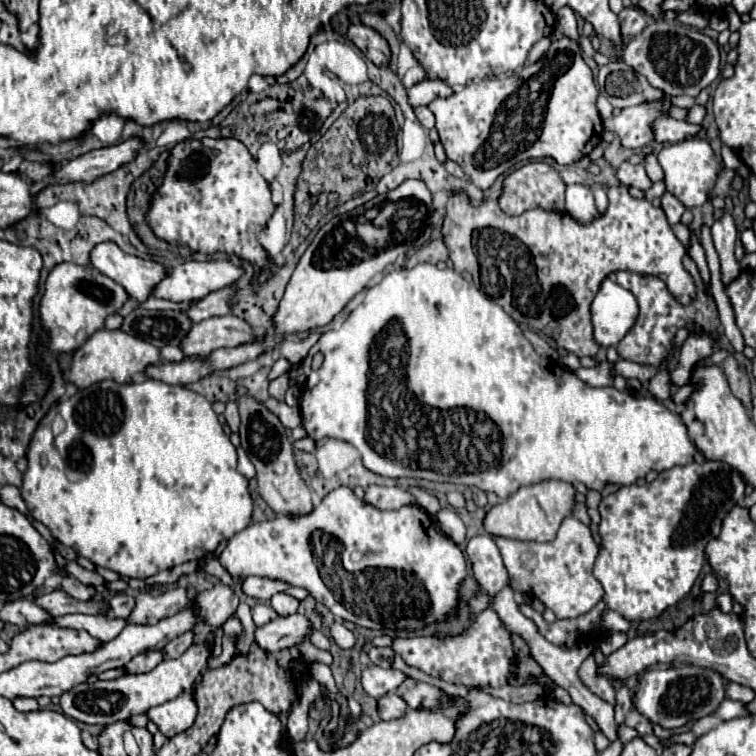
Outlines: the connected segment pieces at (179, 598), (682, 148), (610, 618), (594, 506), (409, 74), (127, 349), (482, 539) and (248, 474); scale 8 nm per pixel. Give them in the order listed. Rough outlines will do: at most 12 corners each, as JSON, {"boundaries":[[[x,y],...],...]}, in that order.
{"boundaries":[[[174,587],[156,597],[136,595],[130,623],[154,625],[190,599]],[[706,139],[658,153],[666,189],[700,207],[720,173]],[[606,609],[608,631],[628,631],[632,621]],[[588,491],[586,505],[594,527],[600,523],[598,503],[602,495],[598,491]],[[422,67],[406,71],[402,77],[406,89],[426,79]],[[100,329],[74,353],[70,381],[126,385],[160,349]],[[490,535],[468,541],[466,555],[478,585],[490,595],[508,573]],[[242,447],[238,449],[238,471],[246,479],[256,477],[250,463]]]}

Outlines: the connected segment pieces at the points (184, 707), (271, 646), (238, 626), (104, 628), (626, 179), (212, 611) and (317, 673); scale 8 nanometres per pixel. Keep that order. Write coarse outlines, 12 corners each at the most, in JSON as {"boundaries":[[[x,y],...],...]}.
{"boundaries":[[[194,689],[148,709],[166,739],[190,729],[198,703]],[[294,613],[256,627],[254,643],[268,653],[302,643],[310,623]],[[230,617],[223,630],[230,639],[242,635],[242,623],[238,617]],[[78,615],[54,619],[54,625],[84,629],[100,641],[114,639],[126,619]],[[624,161],[616,179],[626,187],[650,189],[642,165]],[[218,583],[194,599],[200,617],[222,625],[238,607],[232,587]],[[314,662],[310,674],[330,693],[338,688],[329,666]]]}

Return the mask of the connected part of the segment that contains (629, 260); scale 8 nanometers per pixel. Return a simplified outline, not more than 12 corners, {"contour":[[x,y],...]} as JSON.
{"contour":[[610,187],[590,225],[448,199],[454,271],[594,357],[590,305],[626,269],[694,283],[660,207]]}

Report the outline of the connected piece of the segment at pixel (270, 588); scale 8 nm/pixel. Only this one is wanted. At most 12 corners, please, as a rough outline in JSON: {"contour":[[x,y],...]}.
{"contour":[[246,577],[246,595],[260,601],[274,593],[298,599],[308,597],[306,589],[292,587],[268,577]]}

